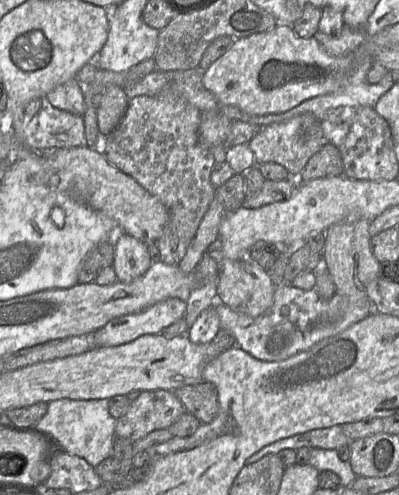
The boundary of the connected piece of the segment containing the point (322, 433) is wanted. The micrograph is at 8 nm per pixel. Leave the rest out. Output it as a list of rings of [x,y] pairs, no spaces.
[[[341,425],[329,428],[311,430],[302,434],[297,434],[284,438],[263,447],[258,452],[245,460],[245,465],[252,464],[267,454],[277,454],[284,449],[297,450],[301,447],[320,449],[339,449],[349,445],[350,439],[346,436]]]

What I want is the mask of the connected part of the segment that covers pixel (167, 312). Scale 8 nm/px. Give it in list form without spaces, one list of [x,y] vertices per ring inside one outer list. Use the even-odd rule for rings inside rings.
[[[168,298],[144,310],[110,320],[94,332],[96,347],[118,346],[139,336],[158,334],[183,318],[187,303],[178,298]]]

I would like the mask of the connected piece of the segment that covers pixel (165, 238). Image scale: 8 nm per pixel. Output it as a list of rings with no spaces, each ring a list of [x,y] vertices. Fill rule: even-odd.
[[[167,83],[155,96],[140,95],[130,99],[119,125],[102,140],[101,150],[108,161],[135,179],[165,205],[168,222],[163,234],[155,243],[160,253],[159,260],[167,265],[178,265],[182,260],[197,233],[201,220],[216,197],[217,188],[210,180],[216,161],[212,151],[199,141],[200,118],[201,112],[179,95],[173,84]]]

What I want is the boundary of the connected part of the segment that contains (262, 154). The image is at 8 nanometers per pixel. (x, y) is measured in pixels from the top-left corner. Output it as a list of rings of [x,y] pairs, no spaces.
[[[310,113],[301,114],[283,123],[273,123],[261,127],[248,142],[255,156],[255,165],[274,162],[285,167],[291,176],[298,177],[311,156],[327,142],[321,123]]]

